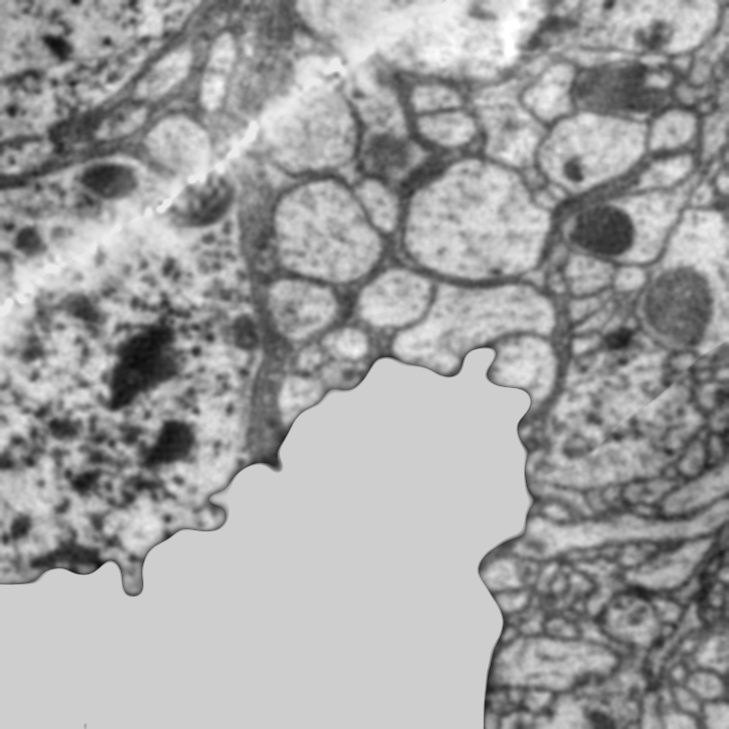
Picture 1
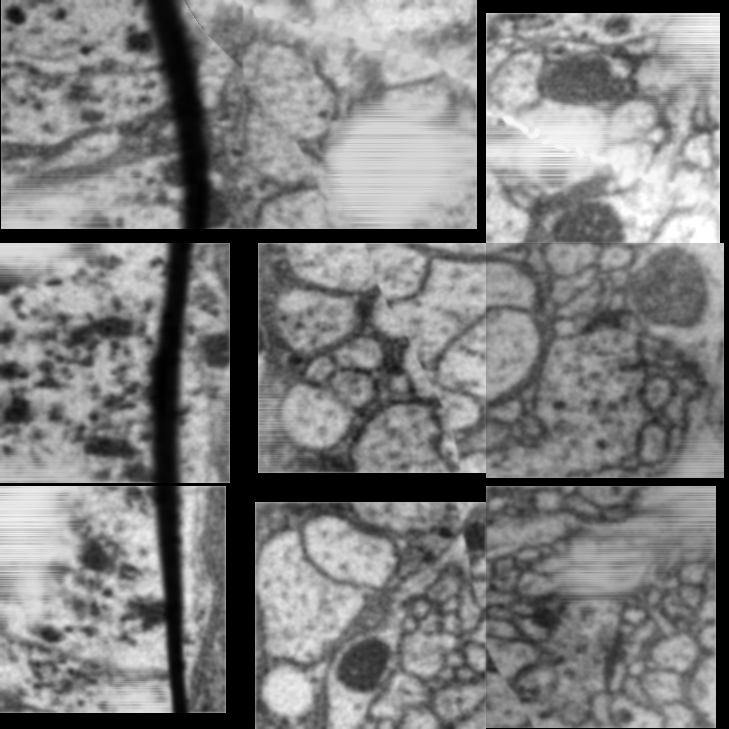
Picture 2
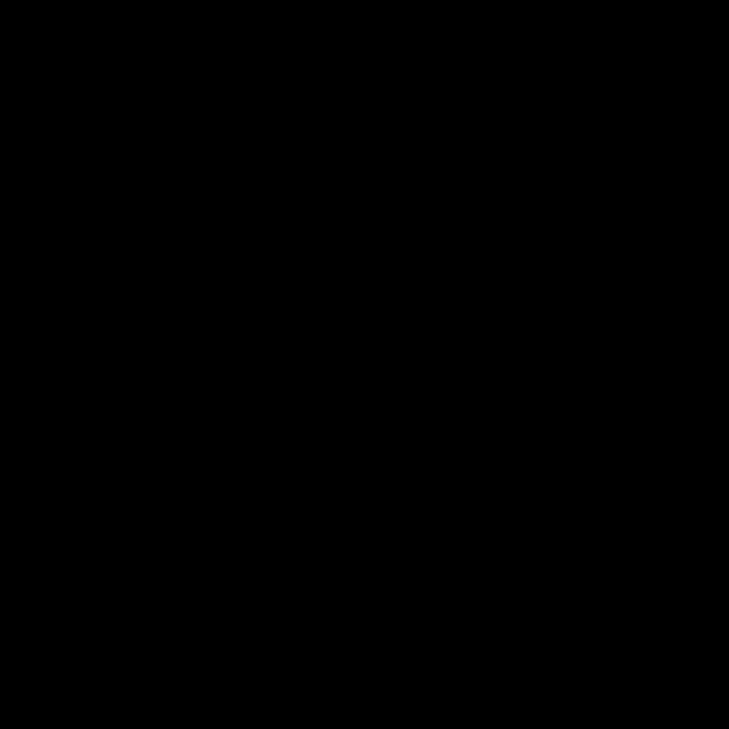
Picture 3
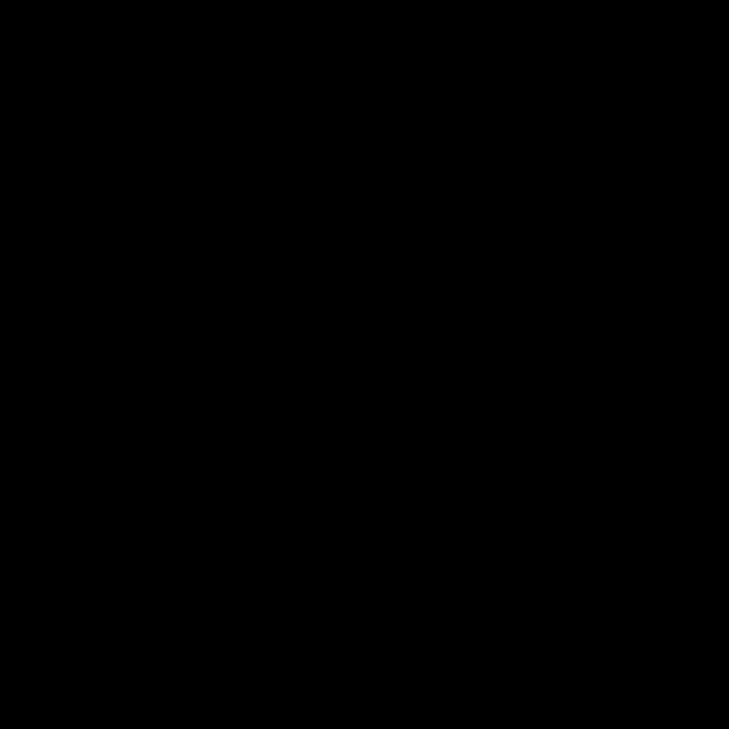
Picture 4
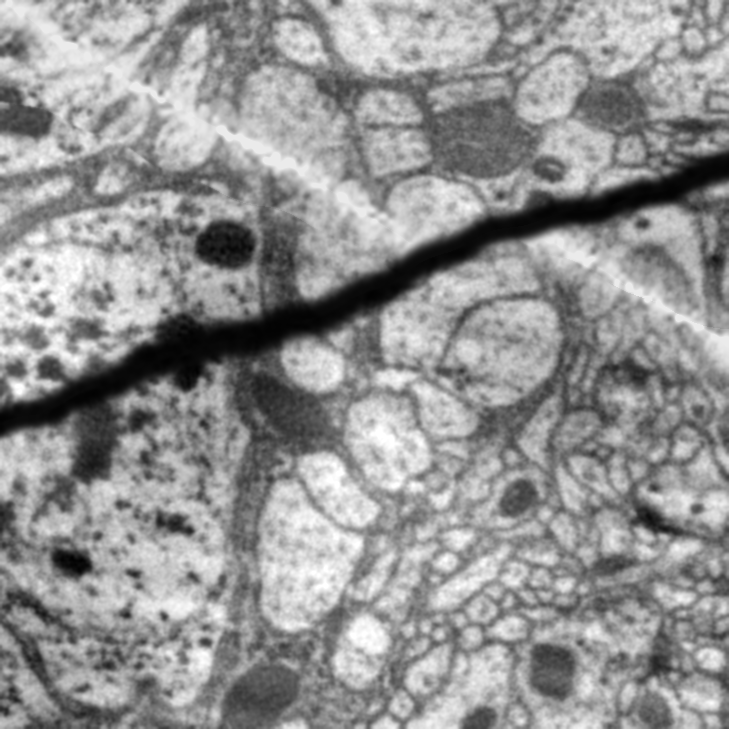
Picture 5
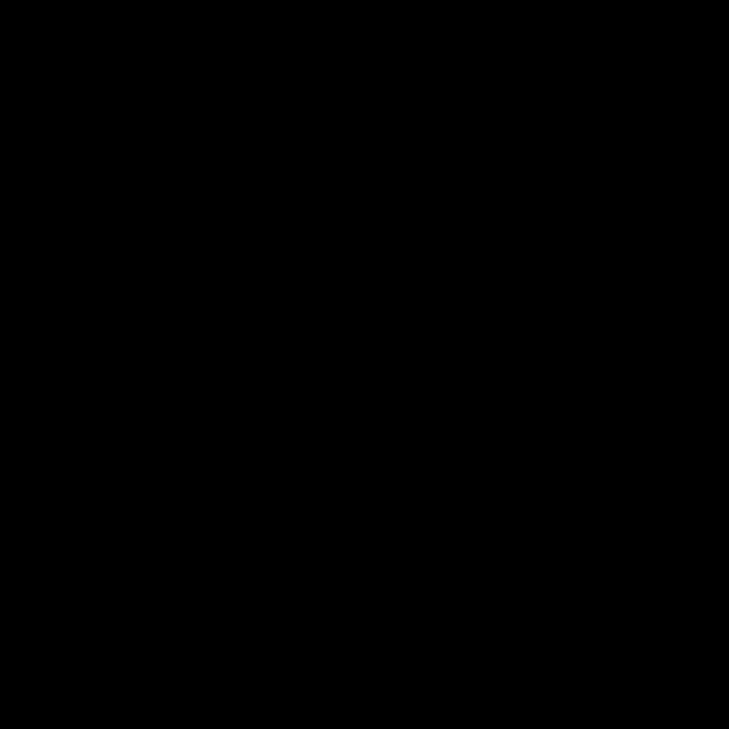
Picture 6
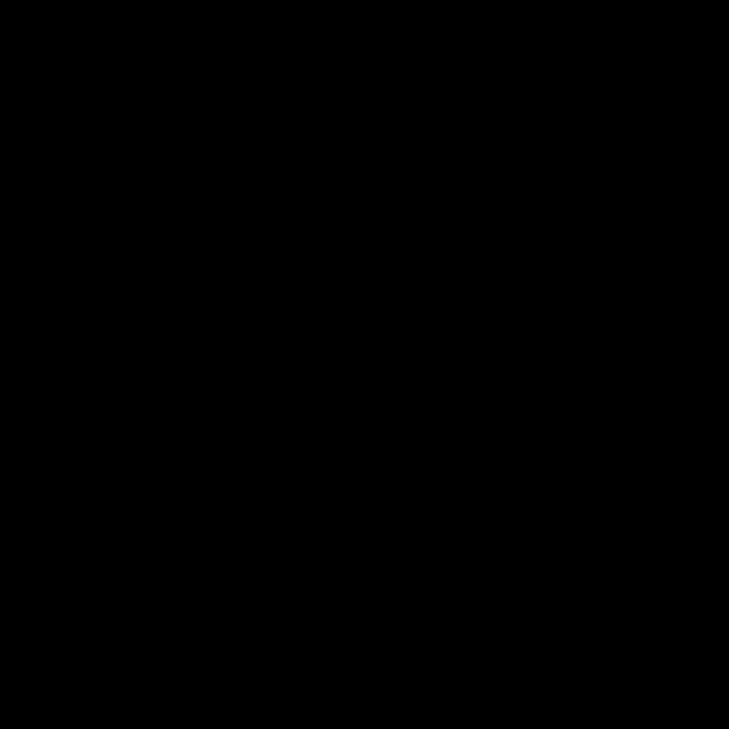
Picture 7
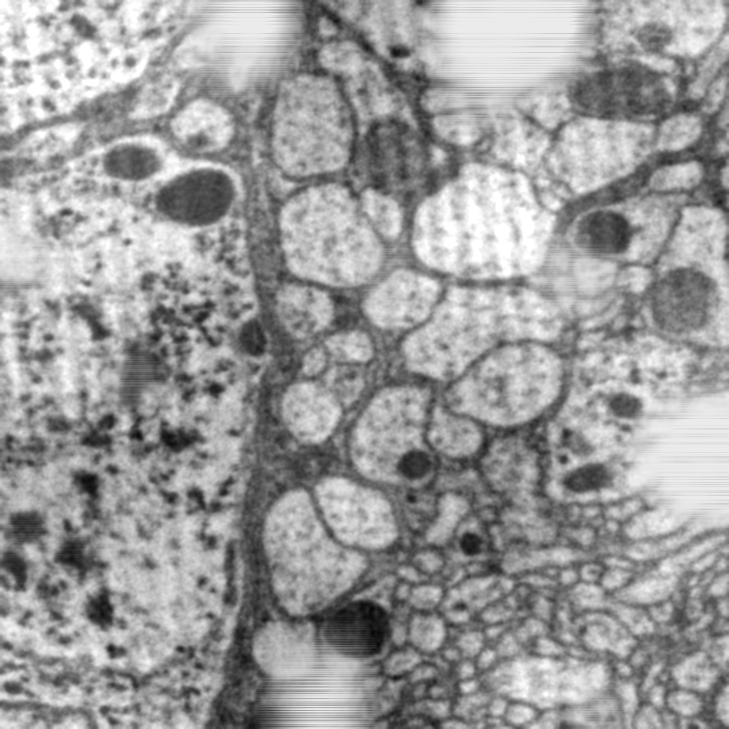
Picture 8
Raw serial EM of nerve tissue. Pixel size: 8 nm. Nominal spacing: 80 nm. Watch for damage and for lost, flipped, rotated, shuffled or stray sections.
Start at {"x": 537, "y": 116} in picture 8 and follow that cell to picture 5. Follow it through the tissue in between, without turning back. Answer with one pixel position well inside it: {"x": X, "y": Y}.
{"x": 552, "y": 92}

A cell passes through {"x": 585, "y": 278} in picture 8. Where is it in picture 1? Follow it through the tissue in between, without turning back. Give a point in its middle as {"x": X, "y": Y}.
{"x": 585, "y": 275}

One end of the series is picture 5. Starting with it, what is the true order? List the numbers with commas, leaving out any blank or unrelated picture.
5, 2, 1, 8

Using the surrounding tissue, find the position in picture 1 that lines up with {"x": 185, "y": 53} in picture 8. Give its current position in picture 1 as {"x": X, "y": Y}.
{"x": 163, "y": 69}

